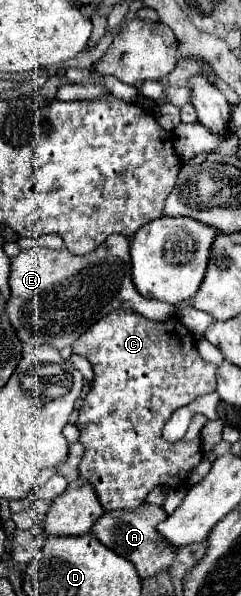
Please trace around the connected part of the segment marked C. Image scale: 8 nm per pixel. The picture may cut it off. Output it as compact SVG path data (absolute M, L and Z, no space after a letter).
M116 310L90 326L72 344L72 350L74 354L84 356L92 364L94 372L90 392L82 400L76 422L76 428L80 430L80 442L84 446L84 456L78 464L78 472L94 486L104 510L132 510L144 504L146 494L156 486L186 484L188 474L202 462L204 456L200 448L200 430L208 418L204 414L196 414L186 436L174 444L162 438L162 426L166 420L170 420L174 410L216 390L216 366L202 360L192 334L176 318L168 322L152 322L140 314L132 314L130 310Z

